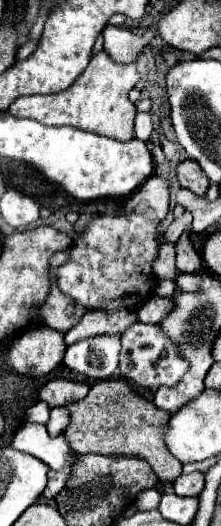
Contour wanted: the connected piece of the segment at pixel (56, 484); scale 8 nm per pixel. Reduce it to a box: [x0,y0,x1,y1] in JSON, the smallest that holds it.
[43,464,71,502]

